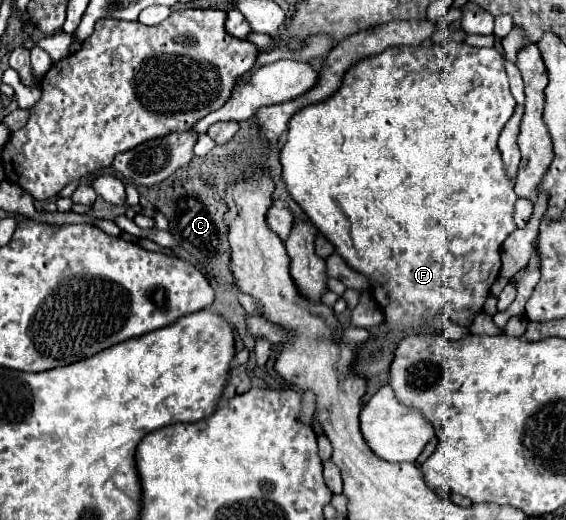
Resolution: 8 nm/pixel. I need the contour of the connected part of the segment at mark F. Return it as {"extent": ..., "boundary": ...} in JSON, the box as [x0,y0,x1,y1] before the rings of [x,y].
{"extent":[280,41,516,329],"boundary":[[[446,41],[444,45],[432,47],[392,47],[374,57],[366,57],[352,65],[340,89],[314,105],[300,109],[288,123],[288,139],[280,151],[282,163],[282,181],[290,191],[292,199],[304,209],[316,229],[336,247],[336,253],[358,273],[368,275],[372,281],[372,291],[380,307],[384,309],[386,323],[392,329],[426,329],[436,327],[428,319],[446,319],[458,325],[468,325],[472,317],[482,309],[492,283],[500,271],[500,247],[504,239],[516,229],[512,221],[516,193],[512,181],[508,181],[502,165],[502,155],[498,149],[498,137],[512,117],[516,107],[514,97],[510,95],[508,77],[504,71],[504,57],[492,49],[478,49],[466,43]]]}

